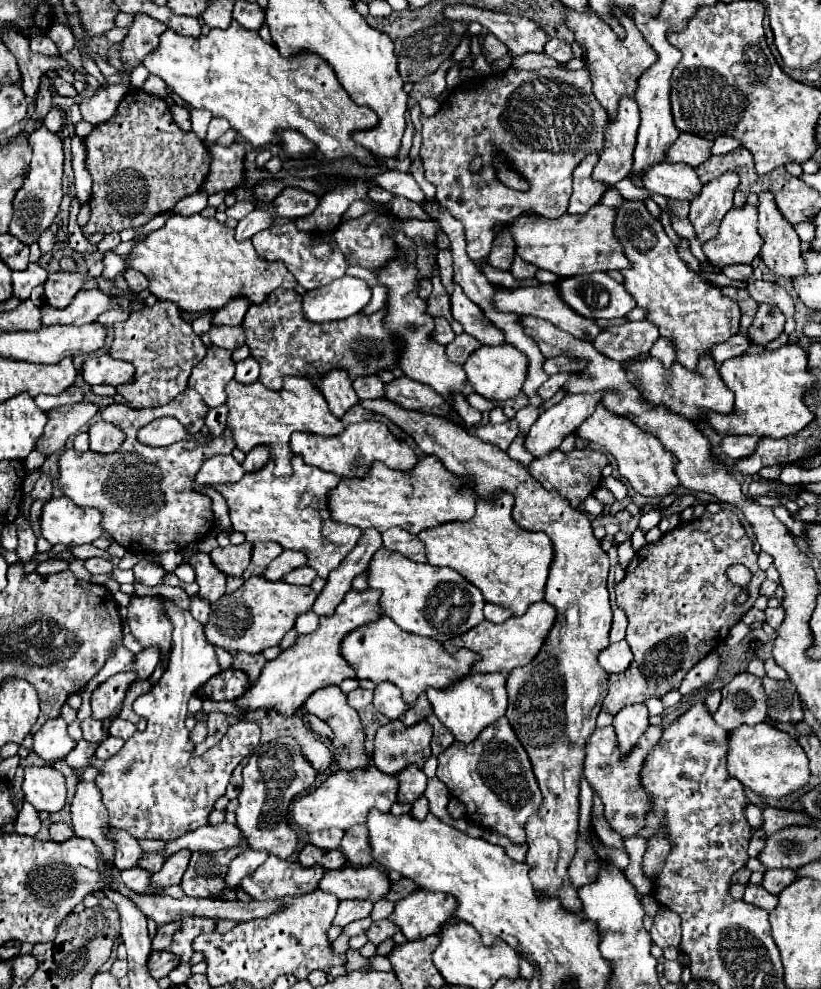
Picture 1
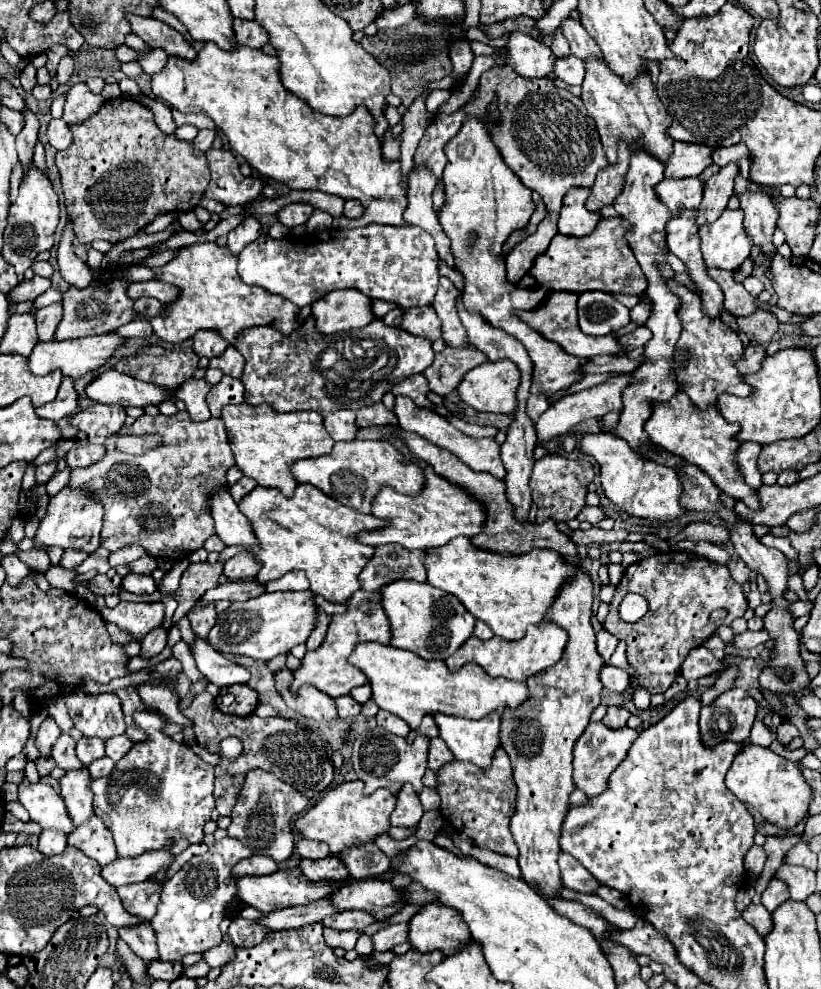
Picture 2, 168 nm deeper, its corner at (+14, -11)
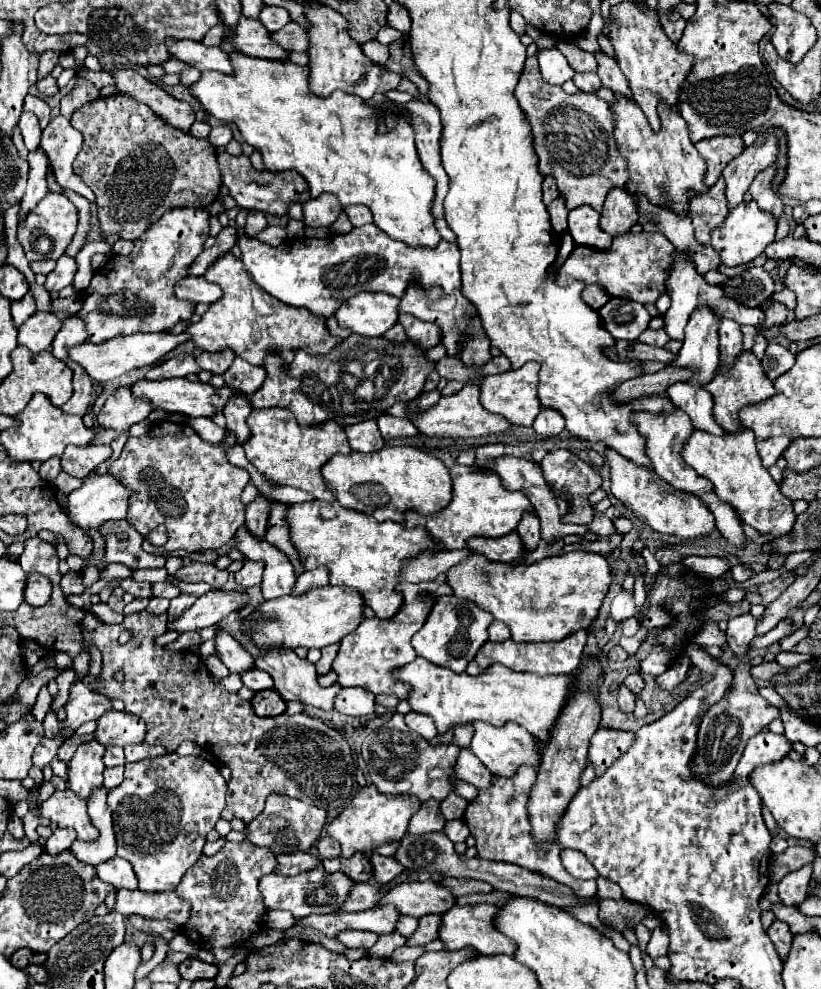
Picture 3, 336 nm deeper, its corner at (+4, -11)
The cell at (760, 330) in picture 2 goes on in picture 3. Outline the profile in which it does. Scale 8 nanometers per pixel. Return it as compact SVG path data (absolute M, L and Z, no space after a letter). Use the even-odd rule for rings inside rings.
M774 302L774 304L770 304L770 306L766 308L764 314L766 314L766 318L764 318L762 326L758 326L758 328L782 326L782 324L786 322L786 318L788 318L788 308L786 308L784 304L780 304L780 302Z

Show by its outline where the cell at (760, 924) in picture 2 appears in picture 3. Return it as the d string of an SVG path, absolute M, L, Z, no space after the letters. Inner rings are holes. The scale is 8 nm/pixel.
M774 920L772 926L768 928L768 936L774 942L780 958L784 960L786 954L788 954L788 950L790 950L790 946L792 946L792 932L790 932L788 924L782 922L782 920Z

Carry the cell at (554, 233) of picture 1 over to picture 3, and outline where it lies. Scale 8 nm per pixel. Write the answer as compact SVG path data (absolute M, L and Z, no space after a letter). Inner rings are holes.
M626 232L614 238L608 250L596 250L590 246L576 246L566 262L556 272L556 282L568 286L576 280L584 284L598 284L608 290L610 296L630 298L640 304L654 304L664 292L666 270L672 264L674 246L660 232Z

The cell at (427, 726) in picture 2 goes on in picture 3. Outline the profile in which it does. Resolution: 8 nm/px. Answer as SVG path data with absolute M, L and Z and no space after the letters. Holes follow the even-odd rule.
M466 724L466 726L454 726L454 730L448 730L442 736L452 738L452 742L456 742L456 746L460 746L460 748L466 748L472 740L472 732L474 732L474 728L470 724Z

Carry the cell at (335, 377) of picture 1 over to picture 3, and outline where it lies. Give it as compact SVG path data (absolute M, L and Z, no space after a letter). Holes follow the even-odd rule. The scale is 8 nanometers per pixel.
M374 420L360 422L358 426L346 426L344 432L348 436L348 442L350 442L352 450L374 452L374 450L380 450L384 446L384 440L382 440Z

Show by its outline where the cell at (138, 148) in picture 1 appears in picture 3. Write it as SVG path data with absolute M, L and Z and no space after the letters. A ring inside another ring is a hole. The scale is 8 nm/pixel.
M126 94L98 98L76 110L72 126L84 134L82 150L74 160L74 174L78 174L96 194L102 236L136 240L154 222L158 222L164 212L172 208L208 208L218 198L220 170L216 162L216 148L210 146L206 138L194 138L188 132L172 128L146 104L140 104Z

